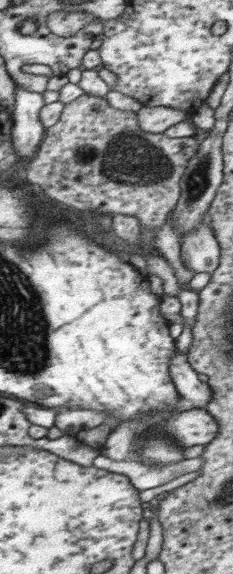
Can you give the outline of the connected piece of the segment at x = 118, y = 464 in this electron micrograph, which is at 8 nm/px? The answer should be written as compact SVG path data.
M99 455L94 459L93 466L127 475L136 488L140 488L140 491L146 491L146 489L152 489L152 487L160 487L160 485L164 485L164 483L168 483L172 479L180 477L180 475L198 471L203 463L204 460L201 457L197 457L161 466L145 464L132 459L114 461L106 456Z

